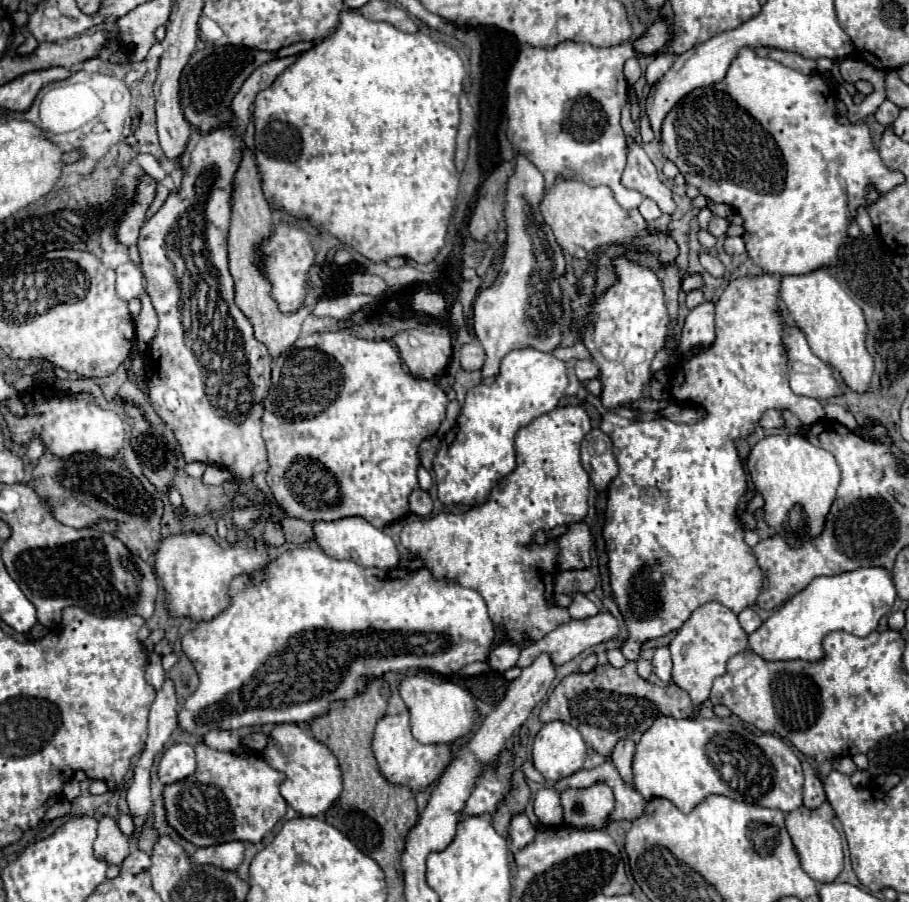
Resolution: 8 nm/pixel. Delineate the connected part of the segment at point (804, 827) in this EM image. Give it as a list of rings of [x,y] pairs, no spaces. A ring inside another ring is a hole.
[[[824,803],[816,811],[810,811],[806,807],[798,807],[790,813],[786,813],[786,829],[792,837],[792,845],[796,849],[800,865],[814,881],[820,881],[820,883],[832,883],[844,867],[842,843],[840,843],[838,831],[832,825],[832,815],[834,813],[832,813],[830,803]]]

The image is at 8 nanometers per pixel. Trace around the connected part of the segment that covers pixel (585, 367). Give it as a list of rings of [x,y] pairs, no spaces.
[[[576,361],[576,377],[584,383],[598,377],[598,367],[594,361]]]

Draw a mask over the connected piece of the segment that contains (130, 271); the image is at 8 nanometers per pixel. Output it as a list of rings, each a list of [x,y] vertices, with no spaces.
[[[128,261],[116,267],[116,291],[124,301],[130,301],[144,291],[142,271],[138,265],[132,265],[132,261]]]

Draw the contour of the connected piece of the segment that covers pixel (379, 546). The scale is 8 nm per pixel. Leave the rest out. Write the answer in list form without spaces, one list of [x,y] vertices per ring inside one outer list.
[[[346,517],[332,523],[314,521],[312,531],[314,531],[312,535],[314,543],[332,559],[348,559],[348,561],[356,561],[362,567],[378,567],[378,569],[394,569],[400,565],[400,555],[394,539],[382,533],[380,529],[372,527],[362,517]]]

